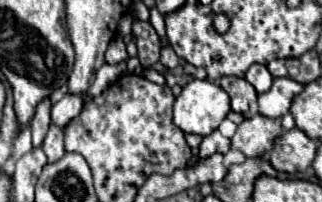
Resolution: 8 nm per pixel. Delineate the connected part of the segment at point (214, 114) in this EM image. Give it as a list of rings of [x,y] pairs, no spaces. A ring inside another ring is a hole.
[[[190,80],[174,102],[174,124],[184,134],[208,136],[230,112],[228,94],[210,80]]]

